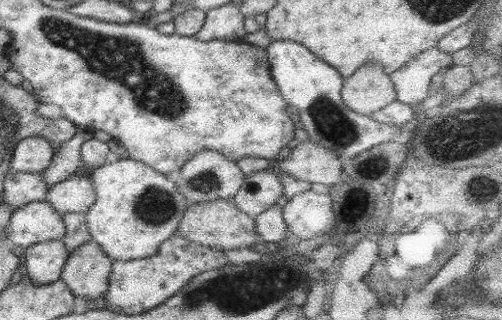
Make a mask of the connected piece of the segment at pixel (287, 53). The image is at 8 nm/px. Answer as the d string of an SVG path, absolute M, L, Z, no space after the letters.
M274 40L265 51L280 96L284 96L289 107L296 108L297 118L310 142L328 148L338 159L354 158L369 148L394 140L406 130L406 126L383 123L348 108L341 98L343 76L333 66L316 58L302 44L296 44L292 40Z

